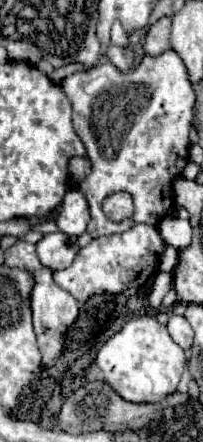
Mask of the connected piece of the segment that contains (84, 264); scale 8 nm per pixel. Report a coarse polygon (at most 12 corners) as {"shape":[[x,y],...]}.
{"shape":[[155,226],[95,238],[53,272],[79,302],[125,294],[145,308],[165,244]]}

